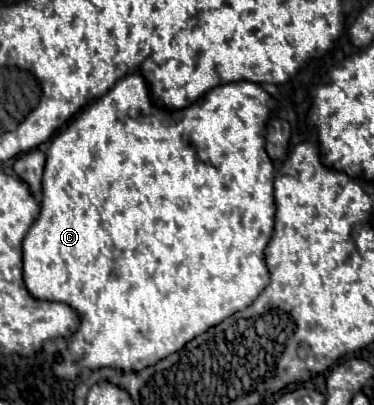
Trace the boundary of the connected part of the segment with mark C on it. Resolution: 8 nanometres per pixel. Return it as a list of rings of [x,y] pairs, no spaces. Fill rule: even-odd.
[[[139,72],[127,76],[127,78],[121,78],[105,96],[97,98],[93,104],[89,104],[87,108],[83,108],[83,112],[71,120],[67,124],[65,130],[61,130],[53,140],[51,140],[51,146],[47,150],[47,164],[45,164],[45,172],[43,172],[43,182],[41,182],[41,188],[43,188],[43,200],[41,200],[41,214],[39,218],[35,220],[35,224],[29,228],[25,240],[23,240],[23,280],[25,280],[25,286],[29,290],[29,294],[35,298],[35,300],[47,300],[47,302],[63,302],[67,306],[71,306],[77,316],[79,316],[79,328],[69,336],[65,338],[67,342],[67,348],[55,356],[53,364],[51,364],[51,374],[55,378],[61,378],[61,380],[75,380],[83,370],[97,370],[97,368],[103,368],[103,366],[113,366],[117,370],[123,370],[123,372],[141,372],[141,368],[147,368],[149,364],[157,364],[157,360],[163,360],[165,356],[181,350],[189,340],[193,340],[195,336],[207,332],[209,328],[217,326],[219,322],[223,322],[225,318],[229,318],[233,312],[239,312],[239,310],[245,310],[257,296],[259,292],[269,284],[269,272],[267,272],[267,266],[265,266],[265,260],[263,260],[263,248],[265,244],[269,242],[271,238],[271,232],[273,232],[273,218],[275,218],[275,202],[273,202],[273,164],[265,152],[265,124],[267,124],[267,118],[269,118],[269,112],[271,108],[275,106],[273,98],[259,86],[259,84],[253,84],[253,82],[231,82],[231,84],[221,84],[221,86],[215,86],[213,90],[209,90],[205,94],[207,98],[199,98],[195,104],[191,104],[189,108],[183,108],[183,110],[175,110],[175,112],[167,112],[167,110],[161,110],[157,106],[151,104],[149,100],[149,88],[143,80],[143,76]]]

